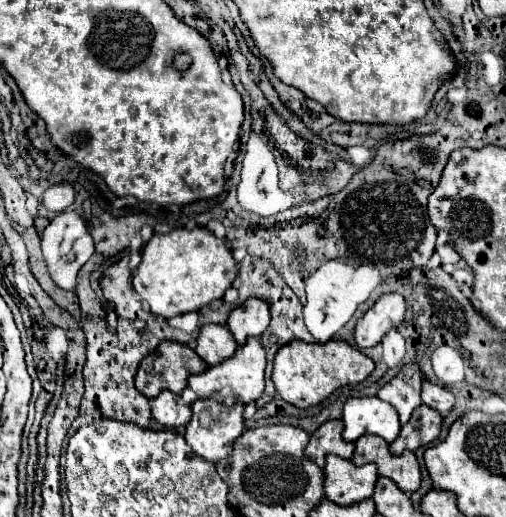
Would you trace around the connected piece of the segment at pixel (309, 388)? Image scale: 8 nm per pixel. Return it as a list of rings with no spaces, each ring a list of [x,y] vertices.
[[[294,340],[278,350],[272,380],[282,400],[296,408],[310,408],[328,398],[334,390],[366,380],[372,370],[374,362],[344,340],[330,340],[326,344],[308,344],[302,340]]]

